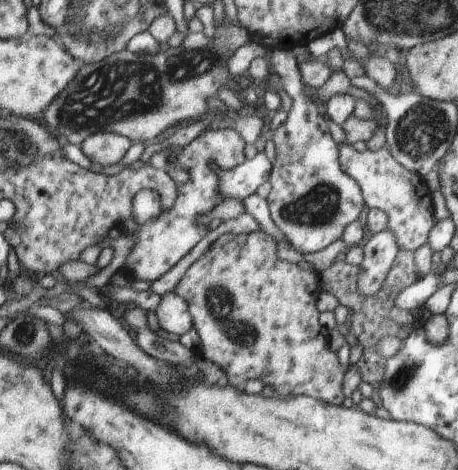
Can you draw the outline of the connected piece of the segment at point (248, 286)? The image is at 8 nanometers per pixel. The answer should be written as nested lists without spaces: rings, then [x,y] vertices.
[[[252,232],[248,234],[238,234],[233,236],[231,233],[224,233],[214,240],[206,252],[201,255],[183,274],[178,283],[173,287],[172,291],[178,294],[188,306],[190,317],[192,318],[192,327],[195,328],[199,337],[196,354],[213,364],[217,364],[219,368],[226,374],[228,385],[234,388],[242,386],[247,380],[261,380],[263,384],[273,388],[275,396],[280,399],[285,397],[294,397],[297,395],[307,395],[308,397],[319,399],[330,405],[339,407],[343,396],[341,396],[341,380],[345,370],[339,366],[337,355],[331,352],[328,347],[328,332],[326,328],[321,328],[317,324],[317,310],[315,310],[315,302],[313,302],[313,281],[314,272],[308,270],[303,272],[296,264],[289,264],[284,260],[279,260],[275,254],[275,242],[271,240],[271,236],[267,233]]]

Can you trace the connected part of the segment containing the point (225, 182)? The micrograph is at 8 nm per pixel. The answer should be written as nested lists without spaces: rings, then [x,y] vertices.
[[[257,152],[247,162],[227,169],[218,176],[218,194],[222,200],[242,200],[245,196],[253,195],[257,186],[268,180],[271,169],[272,164],[263,152]]]

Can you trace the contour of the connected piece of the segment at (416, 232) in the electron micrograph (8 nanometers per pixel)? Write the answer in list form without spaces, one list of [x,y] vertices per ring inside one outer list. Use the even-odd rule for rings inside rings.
[[[345,142],[339,143],[338,163],[341,169],[362,187],[367,208],[379,209],[386,214],[385,230],[389,229],[395,235],[399,251],[413,252],[427,242],[429,232],[434,226],[431,196],[421,178],[413,172],[407,172],[407,169],[389,154],[386,146],[375,152],[365,149],[360,153]]]

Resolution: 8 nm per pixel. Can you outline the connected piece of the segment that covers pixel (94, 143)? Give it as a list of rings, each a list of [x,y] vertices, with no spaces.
[[[101,130],[91,134],[79,144],[83,154],[90,162],[102,167],[119,163],[129,146],[131,146],[131,142],[123,135]]]

